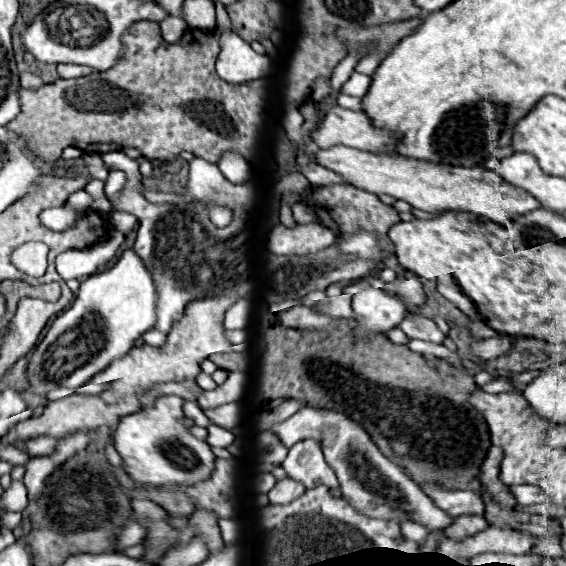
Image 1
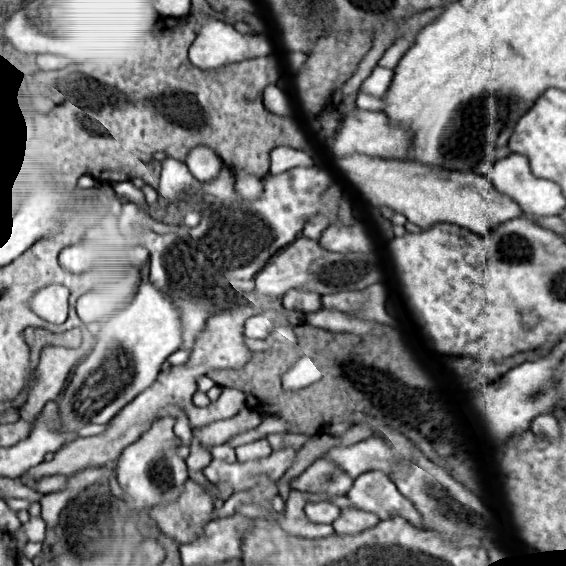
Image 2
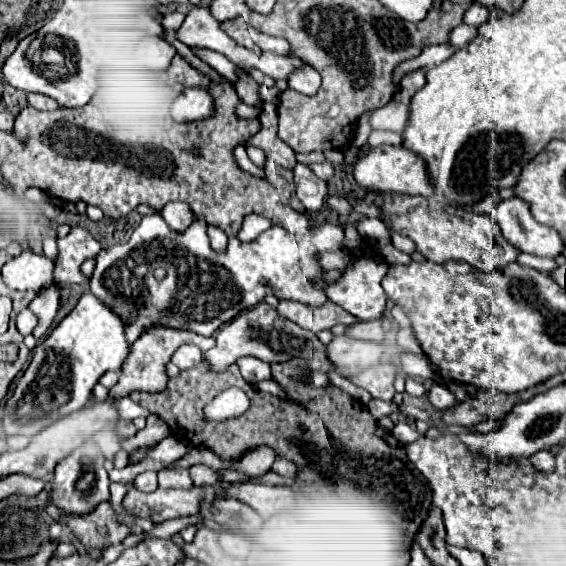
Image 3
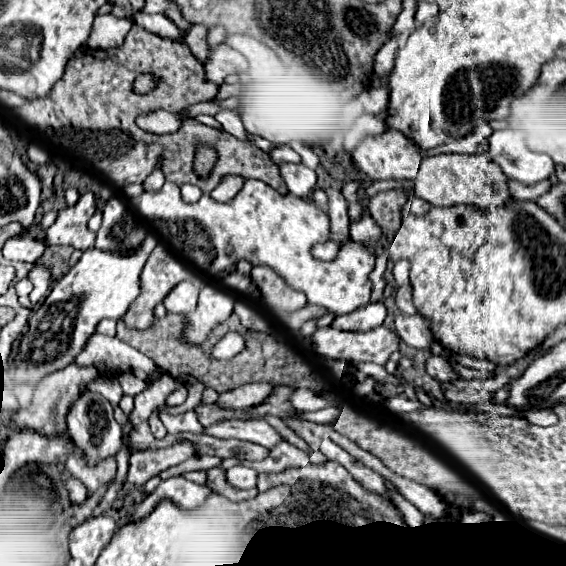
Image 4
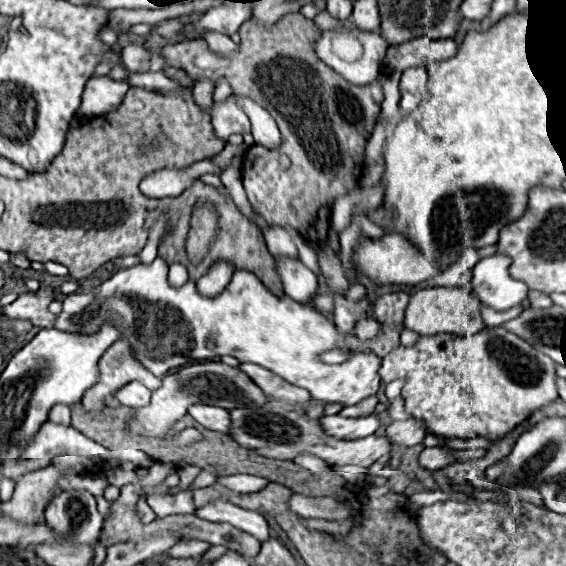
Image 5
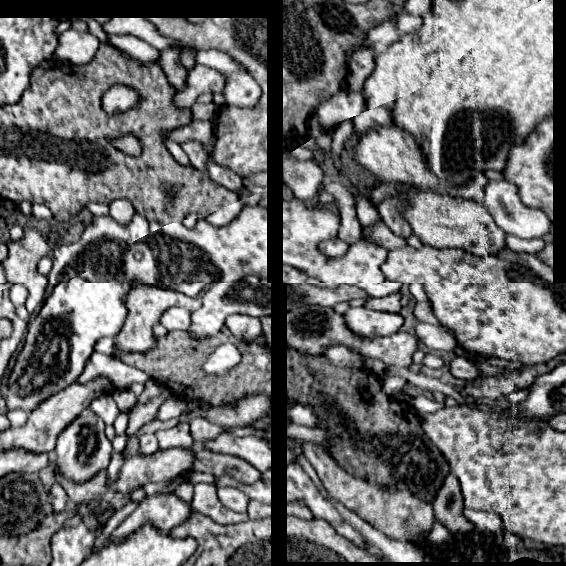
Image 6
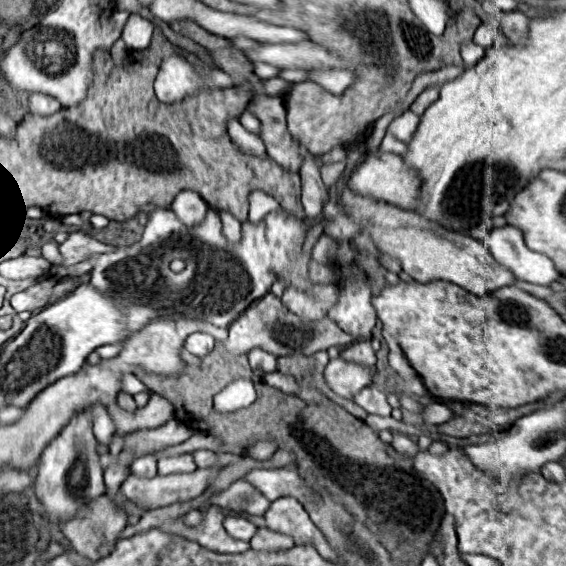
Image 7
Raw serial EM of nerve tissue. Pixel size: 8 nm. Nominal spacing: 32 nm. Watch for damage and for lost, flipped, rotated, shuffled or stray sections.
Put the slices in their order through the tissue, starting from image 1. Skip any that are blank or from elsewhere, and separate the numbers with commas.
1, 2, 7, 3, 6, 4, 5

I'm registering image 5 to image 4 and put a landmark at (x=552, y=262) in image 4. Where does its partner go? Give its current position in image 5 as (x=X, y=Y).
(x=525, y=366)

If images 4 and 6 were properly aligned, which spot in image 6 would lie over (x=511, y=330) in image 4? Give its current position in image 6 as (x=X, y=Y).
(x=543, y=335)

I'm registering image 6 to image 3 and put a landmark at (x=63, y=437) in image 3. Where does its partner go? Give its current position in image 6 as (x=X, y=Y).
(x=63, y=410)

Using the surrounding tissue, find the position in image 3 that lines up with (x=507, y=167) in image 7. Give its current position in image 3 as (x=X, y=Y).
(x=511, y=139)

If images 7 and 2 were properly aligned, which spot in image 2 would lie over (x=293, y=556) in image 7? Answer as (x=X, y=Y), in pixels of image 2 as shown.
(x=381, y=530)

